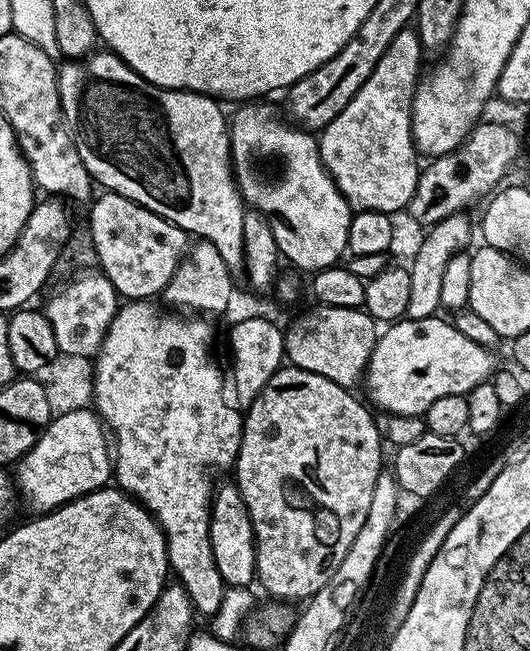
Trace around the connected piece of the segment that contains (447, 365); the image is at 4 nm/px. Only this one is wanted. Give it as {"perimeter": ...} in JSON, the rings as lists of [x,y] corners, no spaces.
{"perimeter":[[[439,315],[427,316],[421,320],[398,320],[387,325],[388,328],[379,333],[379,340],[370,354],[366,384],[368,382],[367,399],[377,404],[380,412],[392,412],[394,415],[423,417],[429,406],[438,402],[446,394],[467,396],[474,386],[485,383],[493,375],[493,353],[489,349],[472,342],[470,338],[458,331],[455,323],[440,320]]]}

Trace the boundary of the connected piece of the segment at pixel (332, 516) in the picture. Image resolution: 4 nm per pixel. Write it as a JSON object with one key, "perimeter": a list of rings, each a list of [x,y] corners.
{"perimeter":[[[282,366],[243,413],[234,483],[246,502],[254,530],[256,580],[277,601],[304,602],[322,590],[330,574],[338,570],[338,562],[346,558],[346,550],[350,550],[370,514],[374,486],[382,470],[382,437],[375,415],[368,413],[369,405],[352,395],[349,389],[320,374]]]}

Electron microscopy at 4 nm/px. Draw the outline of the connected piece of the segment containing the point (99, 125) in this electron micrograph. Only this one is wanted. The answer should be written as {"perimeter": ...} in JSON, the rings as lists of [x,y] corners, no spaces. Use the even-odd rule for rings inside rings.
{"perimeter":[[[111,50],[93,51],[92,55],[85,56],[83,60],[65,59],[59,65],[57,74],[58,94],[61,95],[61,110],[64,112],[64,123],[68,127],[68,132],[73,138],[74,146],[81,154],[82,162],[85,163],[86,170],[89,172],[93,181],[101,189],[109,192],[117,192],[126,198],[130,198],[134,203],[140,204],[146,210],[158,214],[162,218],[169,220],[171,224],[177,224],[183,232],[191,234],[201,240],[214,242],[218,246],[218,254],[222,254],[222,262],[226,262],[228,271],[233,274],[244,272],[244,243],[242,242],[242,222],[246,205],[240,189],[236,186],[236,178],[232,174],[232,147],[228,141],[230,131],[229,121],[226,119],[226,112],[219,108],[213,97],[202,92],[185,92],[178,88],[159,88],[146,78],[138,75],[134,69],[128,65],[120,56]]]}

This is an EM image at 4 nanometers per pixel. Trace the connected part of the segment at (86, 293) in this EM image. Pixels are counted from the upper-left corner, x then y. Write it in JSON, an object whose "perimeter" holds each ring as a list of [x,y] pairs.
{"perimeter":[[[84,270],[81,276],[73,275],[65,288],[60,288],[42,308],[44,317],[54,326],[57,349],[66,355],[95,357],[99,352],[106,330],[116,316],[118,293],[114,285],[99,270]]]}

